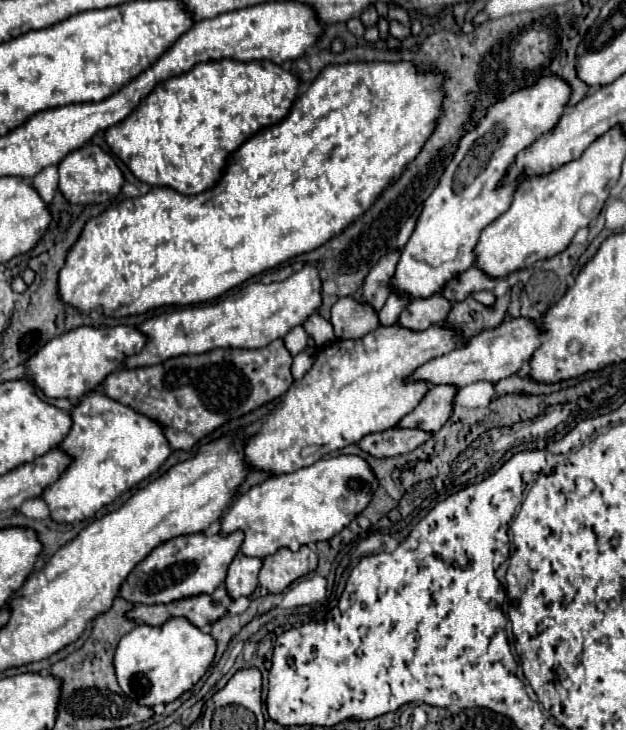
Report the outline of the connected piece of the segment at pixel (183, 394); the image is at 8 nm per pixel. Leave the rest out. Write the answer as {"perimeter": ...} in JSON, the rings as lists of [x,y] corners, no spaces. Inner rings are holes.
{"perimeter":[[[273,340],[265,348],[259,350],[229,350],[229,348],[215,348],[205,354],[189,354],[169,358],[155,366],[141,366],[141,368],[123,368],[107,376],[103,382],[103,392],[125,406],[157,420],[165,426],[165,436],[175,450],[189,450],[197,440],[211,434],[215,428],[225,424],[231,418],[239,418],[277,396],[283,396],[287,388],[293,384],[291,376],[291,362],[293,356],[287,352],[283,340]]]}

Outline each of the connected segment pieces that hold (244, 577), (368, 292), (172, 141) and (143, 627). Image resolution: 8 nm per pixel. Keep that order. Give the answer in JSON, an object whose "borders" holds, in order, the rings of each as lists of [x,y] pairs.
{"borders":[[[[243,552],[235,556],[235,560],[229,566],[229,574],[225,580],[225,588],[229,596],[235,600],[239,596],[251,596],[257,588],[257,574],[263,566],[261,558],[249,558]]],[[[387,250],[381,260],[371,268],[365,284],[363,284],[363,302],[369,302],[375,310],[381,310],[387,296],[391,294],[391,278],[395,274],[395,266],[399,262],[401,250]]],[[[223,58],[217,62],[195,64],[189,72],[157,84],[125,120],[105,130],[105,142],[141,182],[167,186],[179,194],[201,194],[217,184],[231,152],[235,152],[249,136],[279,124],[287,116],[297,100],[297,86],[299,82],[291,72],[269,60],[237,62]]],[[[173,616],[167,624],[139,624],[127,632],[115,650],[115,672],[123,692],[143,706],[167,704],[191,690],[207,672],[215,656],[215,640],[187,618]]]]}

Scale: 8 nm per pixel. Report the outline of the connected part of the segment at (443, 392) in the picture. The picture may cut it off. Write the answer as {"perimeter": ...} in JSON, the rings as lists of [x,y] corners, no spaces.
{"perimeter":[[[431,384],[425,398],[397,426],[437,432],[453,412],[455,392],[457,388],[451,388],[451,384]]]}

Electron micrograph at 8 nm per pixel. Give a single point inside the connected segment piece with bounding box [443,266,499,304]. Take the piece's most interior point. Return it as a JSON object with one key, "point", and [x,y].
{"point":[471,280]}

